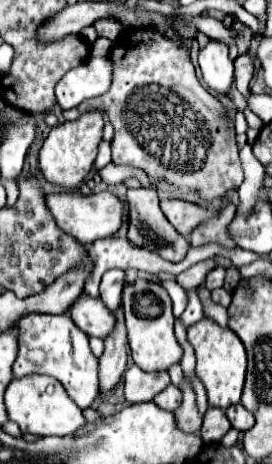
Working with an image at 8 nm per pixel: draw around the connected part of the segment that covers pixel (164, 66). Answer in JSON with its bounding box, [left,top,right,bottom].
[84,29,244,201]

